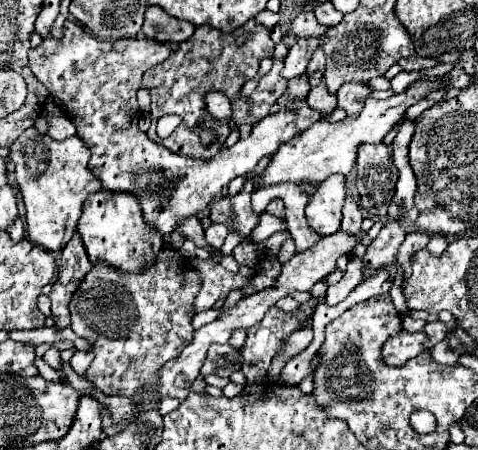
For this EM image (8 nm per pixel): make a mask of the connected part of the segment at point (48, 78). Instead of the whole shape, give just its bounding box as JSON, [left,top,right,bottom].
[29,21,321,235]

